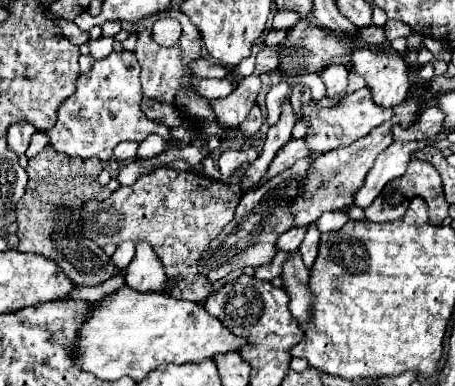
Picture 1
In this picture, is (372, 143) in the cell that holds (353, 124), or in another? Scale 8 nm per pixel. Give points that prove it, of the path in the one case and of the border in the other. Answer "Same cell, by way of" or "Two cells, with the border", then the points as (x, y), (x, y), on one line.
Two cells, with the border (315, 155), (335, 150), (335, 148), (350, 146), (359, 138), (370, 134), (373, 128), (377, 128), (377, 126), (390, 121)

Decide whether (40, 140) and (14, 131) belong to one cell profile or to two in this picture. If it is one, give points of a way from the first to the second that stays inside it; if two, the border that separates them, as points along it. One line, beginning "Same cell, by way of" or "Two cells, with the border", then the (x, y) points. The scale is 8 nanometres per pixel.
Two cells, with the border (25, 154), (27, 148), (29, 147), (31, 136), (38, 132)

